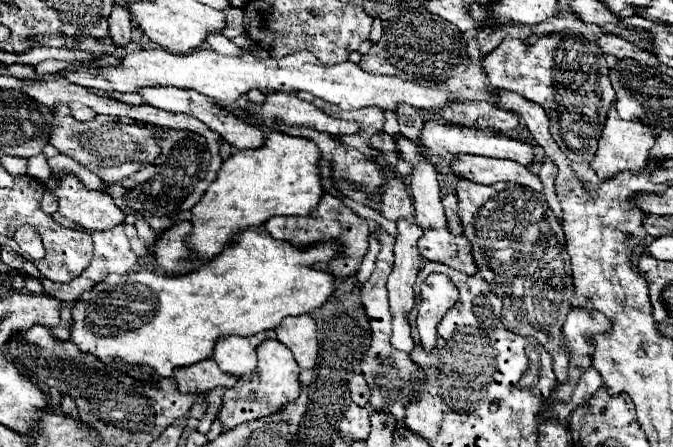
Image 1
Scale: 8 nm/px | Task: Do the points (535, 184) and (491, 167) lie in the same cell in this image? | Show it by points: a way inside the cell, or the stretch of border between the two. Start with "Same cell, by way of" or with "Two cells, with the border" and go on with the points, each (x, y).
Same cell, by way of (514, 168)

